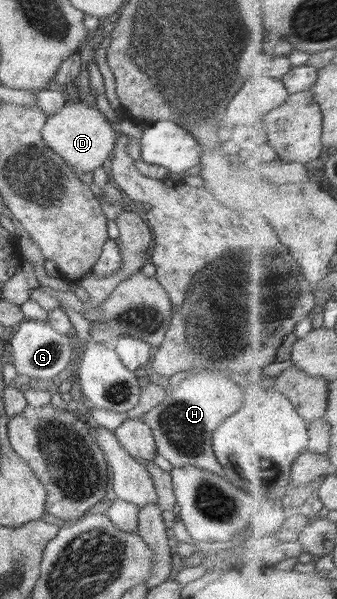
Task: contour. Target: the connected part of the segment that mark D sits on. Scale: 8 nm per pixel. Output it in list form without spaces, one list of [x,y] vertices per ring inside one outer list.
[[[84,102],[64,105],[57,114],[47,117],[41,135],[45,145],[60,155],[78,176],[94,173],[111,156],[115,144],[115,131],[105,115]]]

